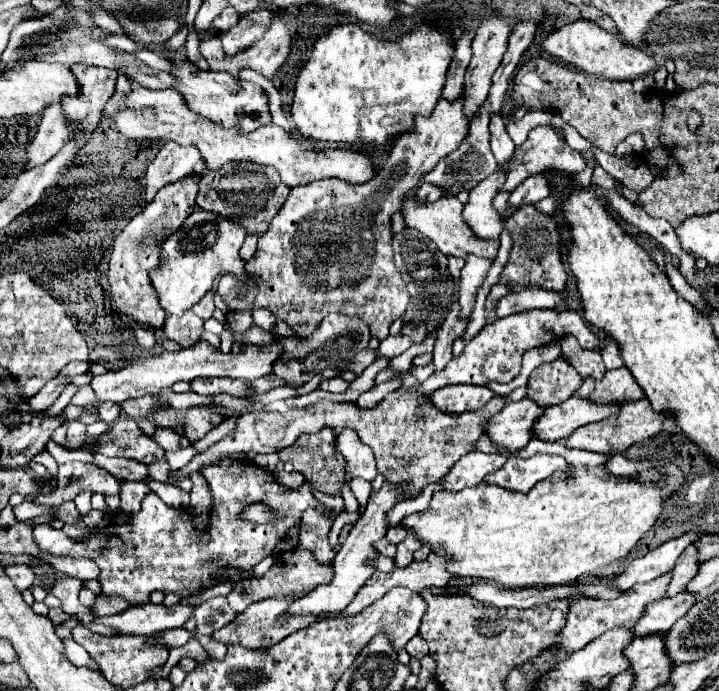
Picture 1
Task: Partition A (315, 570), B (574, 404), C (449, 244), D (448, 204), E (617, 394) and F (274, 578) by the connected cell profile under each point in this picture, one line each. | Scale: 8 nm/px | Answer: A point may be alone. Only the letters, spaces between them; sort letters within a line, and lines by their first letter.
A F
B
C D
E

